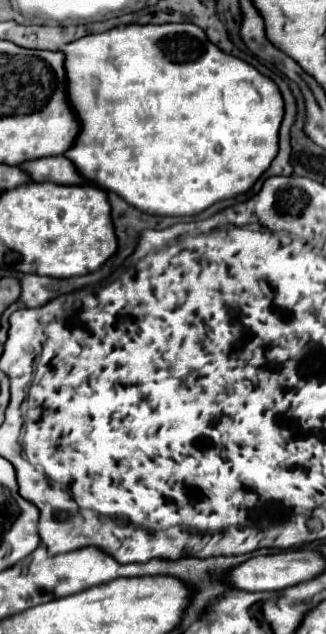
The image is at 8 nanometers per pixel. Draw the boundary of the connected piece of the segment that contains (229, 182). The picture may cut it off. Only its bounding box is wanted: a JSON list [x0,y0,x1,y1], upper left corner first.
[61,22,285,216]

